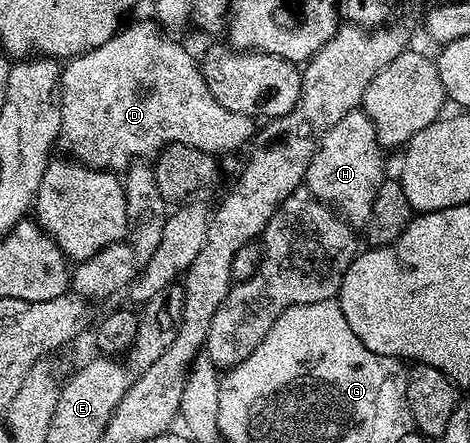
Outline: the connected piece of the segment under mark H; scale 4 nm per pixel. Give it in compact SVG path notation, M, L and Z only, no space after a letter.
M364 110L349 112L343 118L332 121L319 140L309 168L305 171L304 187L308 188L321 203L328 204L341 219L354 226L369 223L379 186L387 178L381 157L383 151L371 118Z

